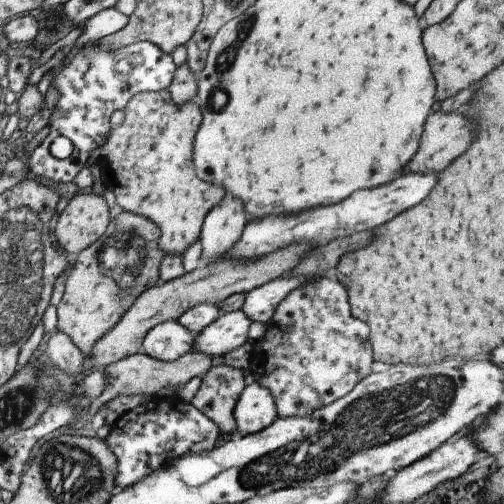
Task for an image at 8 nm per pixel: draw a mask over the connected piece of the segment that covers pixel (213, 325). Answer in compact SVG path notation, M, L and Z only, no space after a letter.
M241 310L221 314L193 336L194 352L221 359L227 352L247 341L249 319Z

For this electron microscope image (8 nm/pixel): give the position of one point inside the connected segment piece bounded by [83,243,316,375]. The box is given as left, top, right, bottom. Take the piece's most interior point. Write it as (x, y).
(206, 285)

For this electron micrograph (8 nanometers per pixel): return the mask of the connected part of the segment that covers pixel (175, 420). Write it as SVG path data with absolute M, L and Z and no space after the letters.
M177 395L171 397L159 397L150 400L144 405L124 411L112 422L111 432L106 439L107 445L116 455L118 470L114 477L115 485L120 488L128 489L134 486L139 480L158 470L173 459L183 457L188 453L202 453L203 451L212 450L223 442L225 437L222 435L220 427L212 422L201 410L198 410L192 402L185 403Z

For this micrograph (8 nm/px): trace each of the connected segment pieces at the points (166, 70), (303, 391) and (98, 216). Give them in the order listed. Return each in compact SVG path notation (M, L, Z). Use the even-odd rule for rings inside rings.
M136 41L113 51L105 51L97 42L78 53L51 84L58 87L62 95L49 119L52 129L27 160L29 176L46 184L51 181L72 182L85 167L90 152L106 142L110 132L110 116L116 110L123 109L135 94L168 89L177 69L172 55L151 42ZM56 136L66 136L73 144L73 152L66 159L57 159L50 153L50 144Z
M326 274L322 277L308 277L299 287L289 292L285 299L276 307L272 318L266 322L265 336L262 341L258 342L254 350L250 369L256 376L256 382L267 388L274 397L277 415L280 417L303 417L309 415L312 411L332 404L336 399L348 394L363 378L366 378L372 370L373 346L369 341L369 326L360 319L352 316L351 306L346 287L338 282L333 274Z
M94 192L71 195L56 222L55 238L70 257L76 256L106 232L109 207L102 195Z

